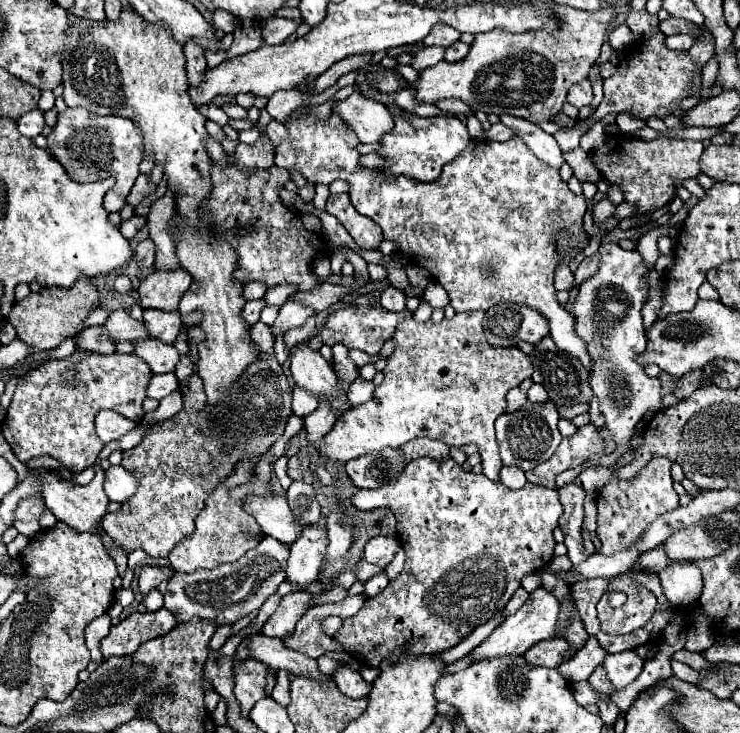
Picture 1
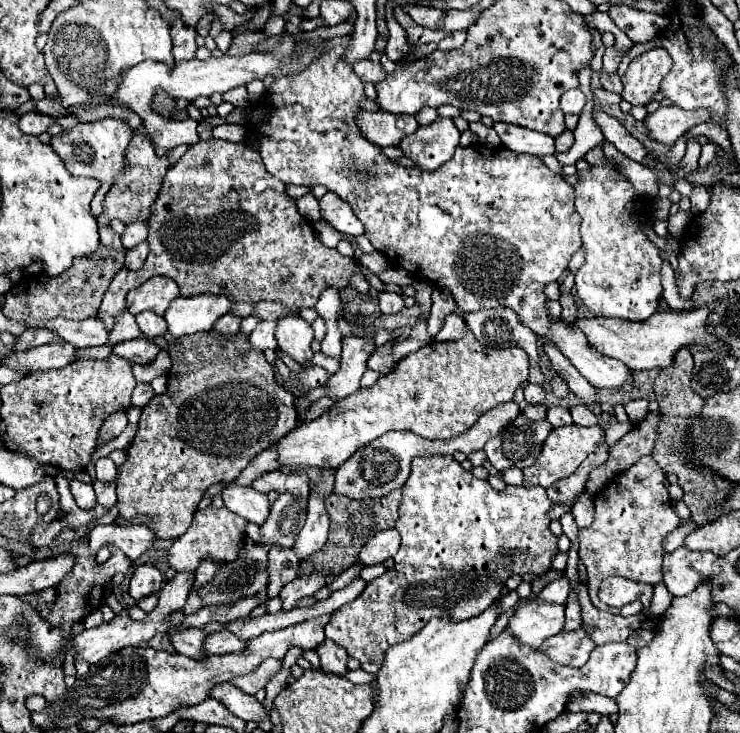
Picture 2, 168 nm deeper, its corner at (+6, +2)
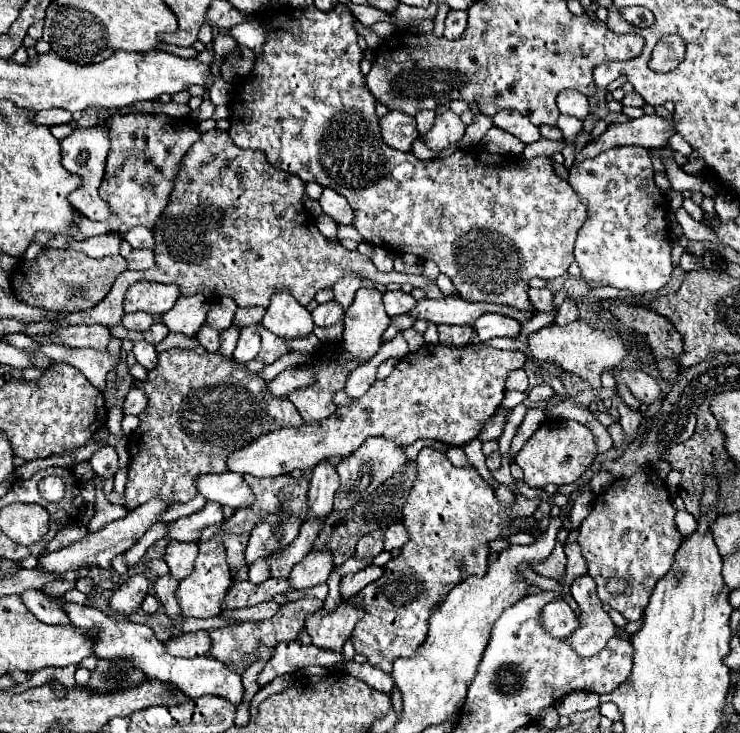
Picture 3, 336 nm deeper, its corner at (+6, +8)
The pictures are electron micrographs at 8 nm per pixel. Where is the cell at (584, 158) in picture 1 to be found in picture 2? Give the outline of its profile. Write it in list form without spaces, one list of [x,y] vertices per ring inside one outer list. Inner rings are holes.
[[[563,131],[563,133],[555,139],[555,147],[557,147],[559,153],[569,151],[571,145],[573,145],[573,133],[571,133],[571,131]]]

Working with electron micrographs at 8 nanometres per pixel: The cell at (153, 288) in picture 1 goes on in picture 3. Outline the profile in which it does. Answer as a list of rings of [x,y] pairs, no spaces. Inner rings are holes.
[[[137,281],[125,295],[125,313],[145,311],[151,315],[167,313],[179,299],[175,285],[163,285],[153,281]]]

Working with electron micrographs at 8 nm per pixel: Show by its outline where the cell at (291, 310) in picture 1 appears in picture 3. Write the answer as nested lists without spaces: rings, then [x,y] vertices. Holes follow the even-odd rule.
[[[255,325],[243,327],[239,331],[239,341],[233,351],[233,359],[239,363],[247,363],[247,361],[255,359],[255,355],[259,353],[259,343],[261,343],[261,337],[257,333],[257,327]]]

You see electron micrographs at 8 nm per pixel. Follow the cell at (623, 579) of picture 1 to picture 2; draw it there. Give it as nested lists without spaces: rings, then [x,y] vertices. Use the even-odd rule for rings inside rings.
[[[645,455],[635,465],[631,465],[627,471],[617,475],[601,493],[595,495],[595,521],[589,529],[579,531],[579,557],[587,569],[589,595],[597,609],[611,611],[617,615],[635,615],[643,609],[641,601],[627,603],[625,607],[619,607],[619,609],[613,609],[613,607],[607,607],[605,603],[601,603],[597,597],[597,589],[601,585],[601,579],[605,579],[607,575],[621,575],[627,579],[651,583],[651,585],[657,585],[661,581],[661,577],[663,577],[661,575],[661,561],[663,561],[661,543],[663,543],[665,535],[681,523],[681,519],[675,515],[675,511],[671,507],[671,497],[669,497],[669,491],[663,481],[665,481],[663,469],[655,463],[655,459],[651,455]]]

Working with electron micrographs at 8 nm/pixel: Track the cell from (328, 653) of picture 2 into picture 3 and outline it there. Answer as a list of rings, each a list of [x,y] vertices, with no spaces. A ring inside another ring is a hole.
[[[339,603],[333,611],[319,609],[311,613],[305,621],[305,631],[311,635],[315,647],[341,651],[359,617],[363,617],[363,609],[359,609],[359,605]]]

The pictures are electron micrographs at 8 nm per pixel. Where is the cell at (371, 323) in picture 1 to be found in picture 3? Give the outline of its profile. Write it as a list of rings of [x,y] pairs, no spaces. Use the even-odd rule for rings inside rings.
[[[451,295],[443,299],[421,299],[409,315],[413,315],[415,319],[433,321],[437,325],[439,323],[473,325],[477,317],[481,317],[483,313],[503,313],[507,317],[511,315],[517,321],[521,321],[521,325],[525,325],[533,317],[533,313],[515,313],[515,309],[507,309],[507,305],[479,305],[479,303],[463,301],[459,295]]]

